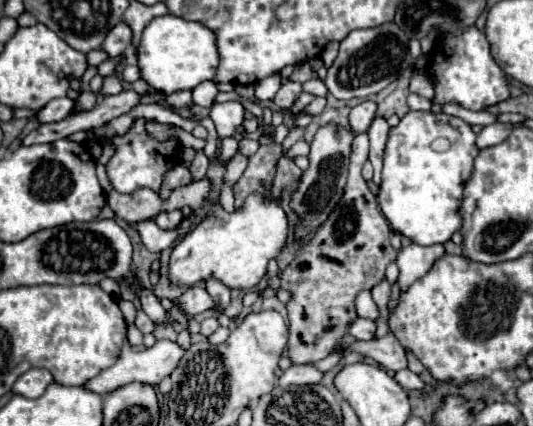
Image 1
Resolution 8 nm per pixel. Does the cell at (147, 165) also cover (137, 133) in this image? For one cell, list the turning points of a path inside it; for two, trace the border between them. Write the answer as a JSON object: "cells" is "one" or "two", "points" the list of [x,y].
{"cells":"one","points":[[137,149]]}

